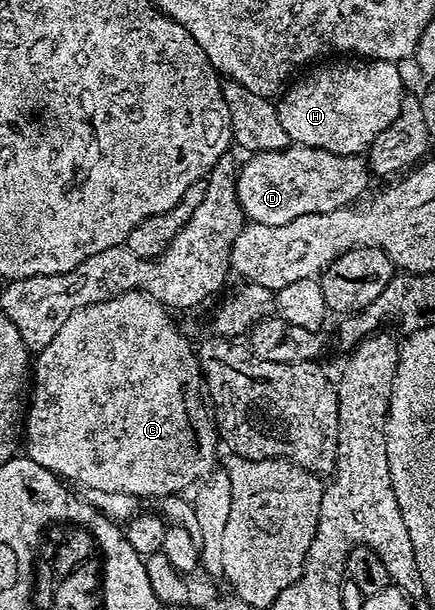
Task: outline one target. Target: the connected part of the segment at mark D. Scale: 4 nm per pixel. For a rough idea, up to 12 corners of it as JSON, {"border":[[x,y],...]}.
{"border":[[291,145],[236,173],[262,225],[352,207],[367,158]]}

